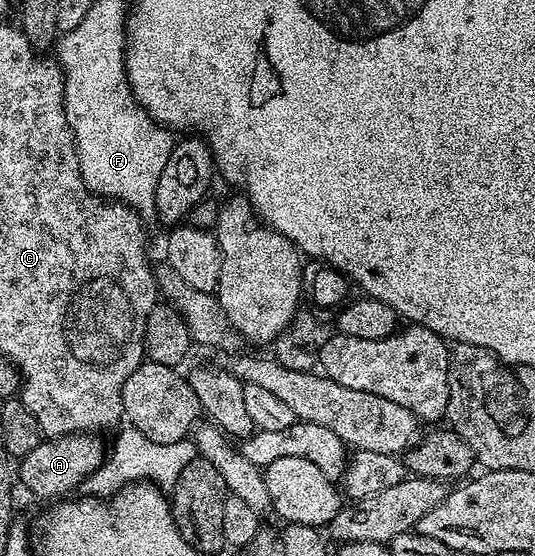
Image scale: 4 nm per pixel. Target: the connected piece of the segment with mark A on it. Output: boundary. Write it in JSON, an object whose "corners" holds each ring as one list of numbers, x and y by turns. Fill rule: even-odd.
{"corners":[[92,432,43,439,17,462,16,477,21,488,23,485,28,492,38,497,54,497,50,499,62,499,73,494,73,489,85,483,108,456,107,442,105,445,98,437,101,436,97,432]]}

